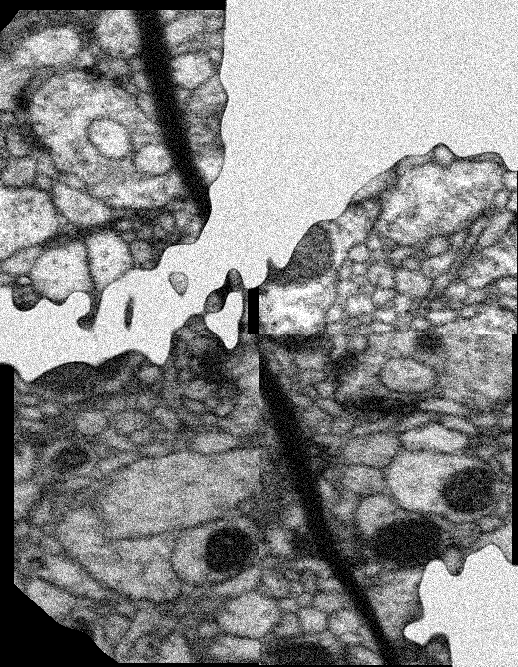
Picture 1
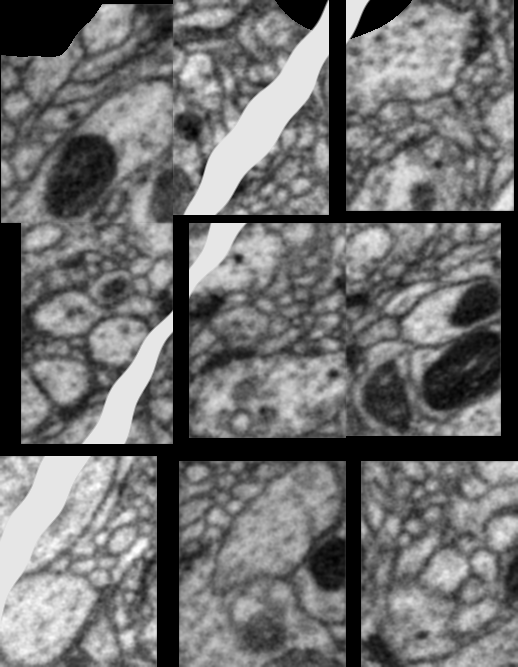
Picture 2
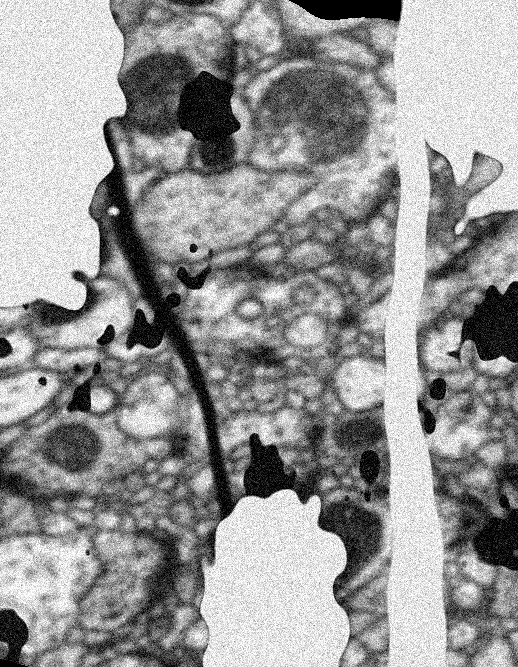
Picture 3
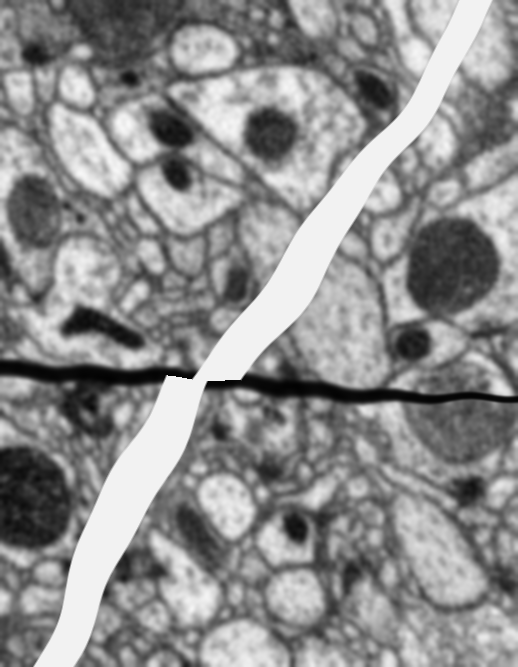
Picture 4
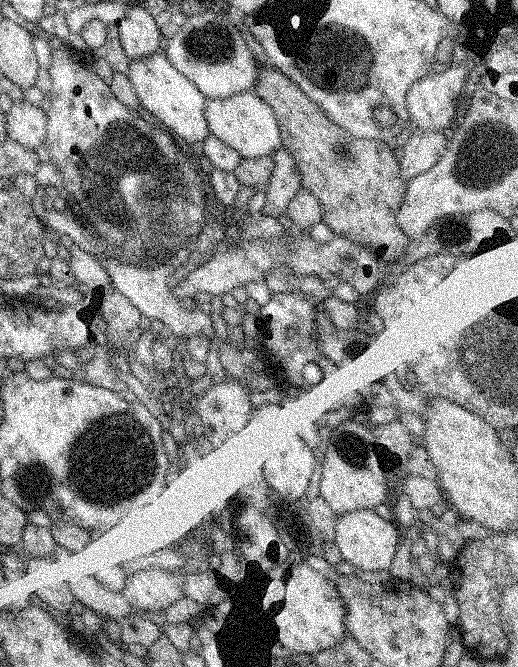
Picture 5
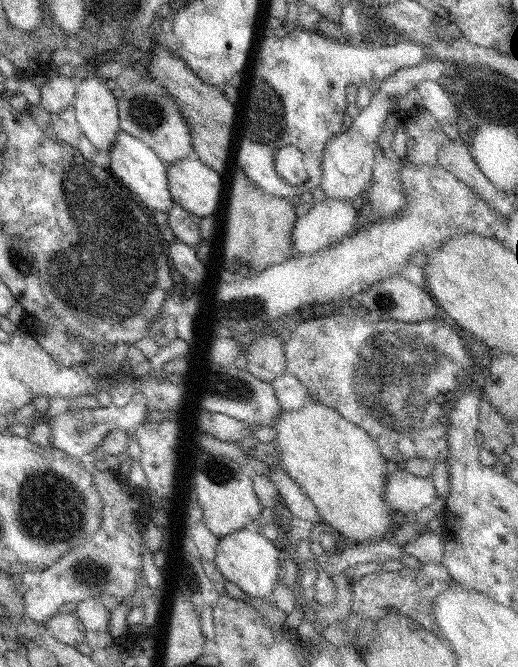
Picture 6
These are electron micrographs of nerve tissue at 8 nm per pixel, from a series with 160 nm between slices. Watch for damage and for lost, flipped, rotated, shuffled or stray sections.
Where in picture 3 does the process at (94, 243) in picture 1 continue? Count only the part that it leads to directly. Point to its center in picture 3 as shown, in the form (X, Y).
(446, 346)

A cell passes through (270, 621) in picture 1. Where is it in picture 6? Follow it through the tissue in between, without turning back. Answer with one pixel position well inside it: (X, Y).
(329, 222)

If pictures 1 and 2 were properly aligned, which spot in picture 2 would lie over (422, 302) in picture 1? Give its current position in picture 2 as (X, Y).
(323, 190)

